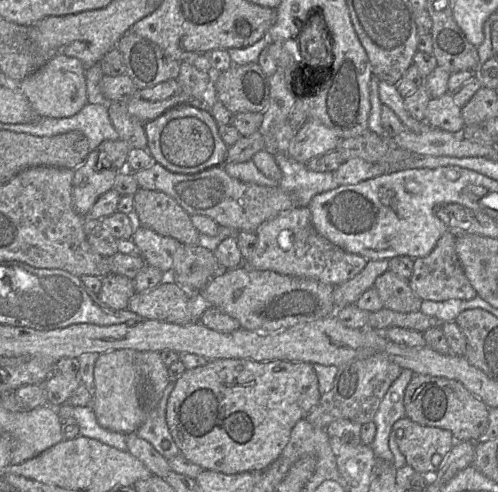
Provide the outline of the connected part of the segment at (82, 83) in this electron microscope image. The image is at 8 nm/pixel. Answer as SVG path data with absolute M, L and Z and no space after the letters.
M53 57L20 83L20 89L33 110L42 118L66 118L77 114L87 104L86 67L75 57Z

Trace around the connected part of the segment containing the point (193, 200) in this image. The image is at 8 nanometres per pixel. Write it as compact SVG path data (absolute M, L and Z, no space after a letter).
M158 163L133 173L139 189L159 191L172 197L190 216L206 216L220 227L236 232L256 232L264 222L296 207L295 196L278 187L243 182L229 176L223 166L210 167L195 174L177 174Z

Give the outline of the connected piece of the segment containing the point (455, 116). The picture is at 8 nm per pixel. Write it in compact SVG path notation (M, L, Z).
M450 92L430 99L425 109L425 122L433 128L450 133L460 133L465 126L461 107L454 102Z

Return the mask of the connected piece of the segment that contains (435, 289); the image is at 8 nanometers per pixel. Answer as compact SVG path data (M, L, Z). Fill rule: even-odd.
M447 231L427 256L414 259L413 272L408 282L413 292L422 300L471 300L477 295L458 259L455 241L456 236Z

